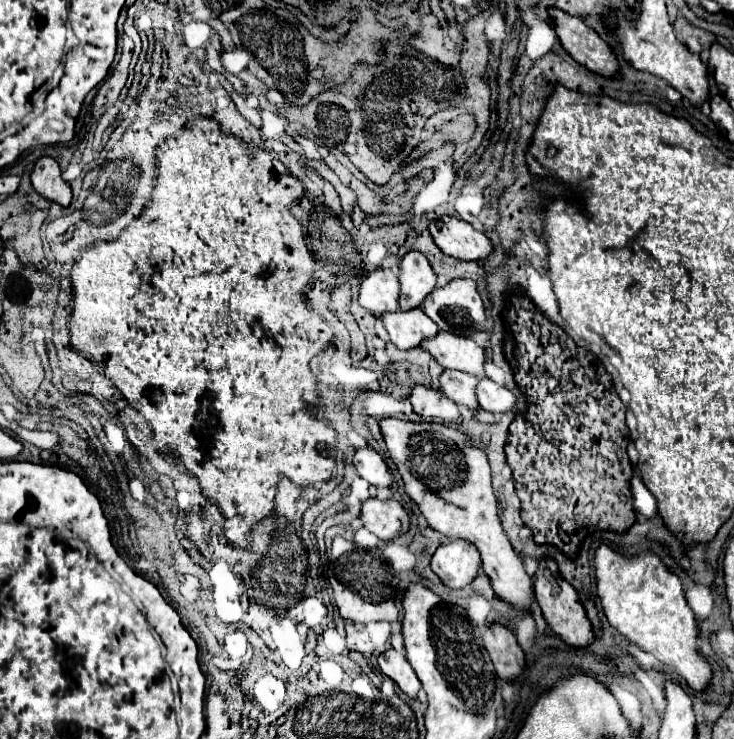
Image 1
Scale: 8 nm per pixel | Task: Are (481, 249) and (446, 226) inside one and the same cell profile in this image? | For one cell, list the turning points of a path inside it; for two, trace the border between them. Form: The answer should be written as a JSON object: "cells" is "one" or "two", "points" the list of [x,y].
{"cells":"one","points":[[467,246],[453,229]]}

